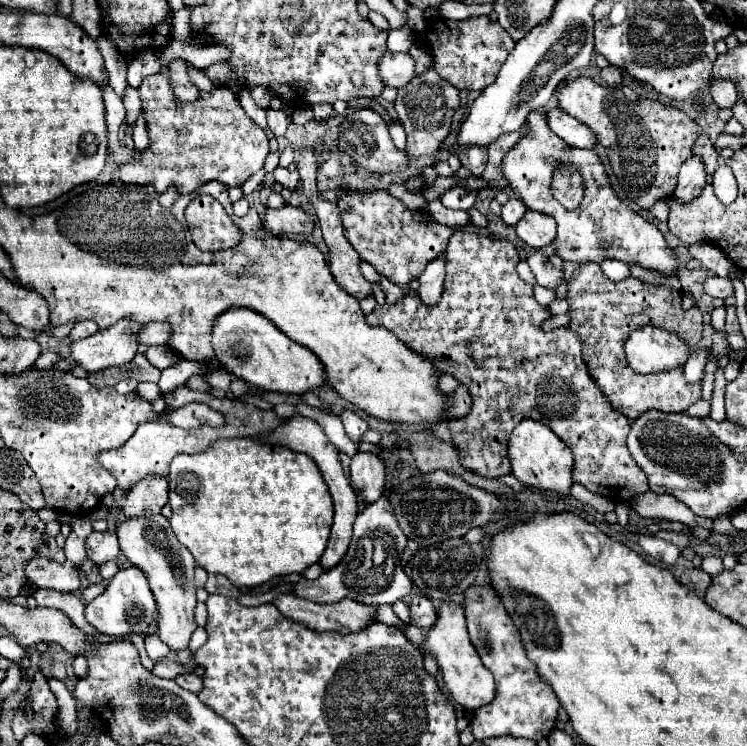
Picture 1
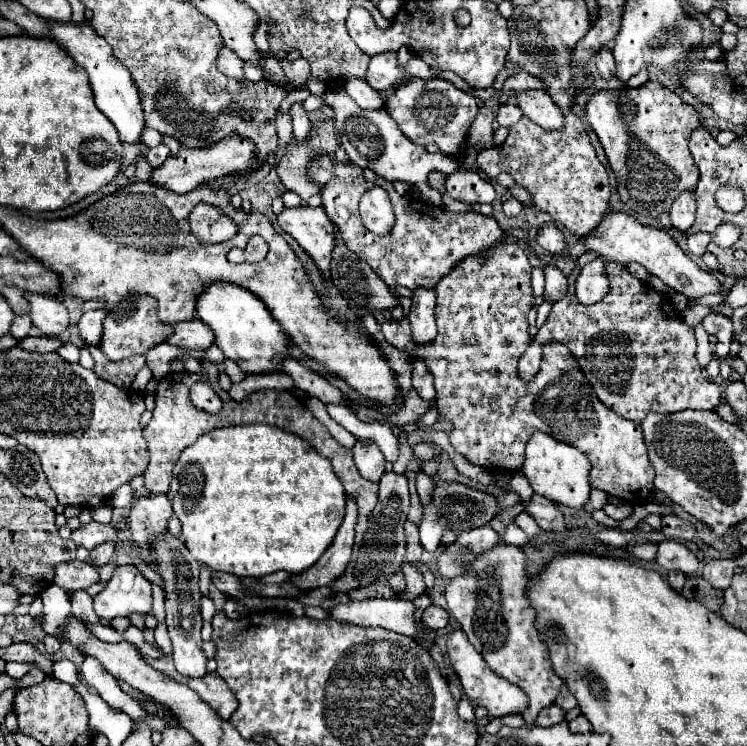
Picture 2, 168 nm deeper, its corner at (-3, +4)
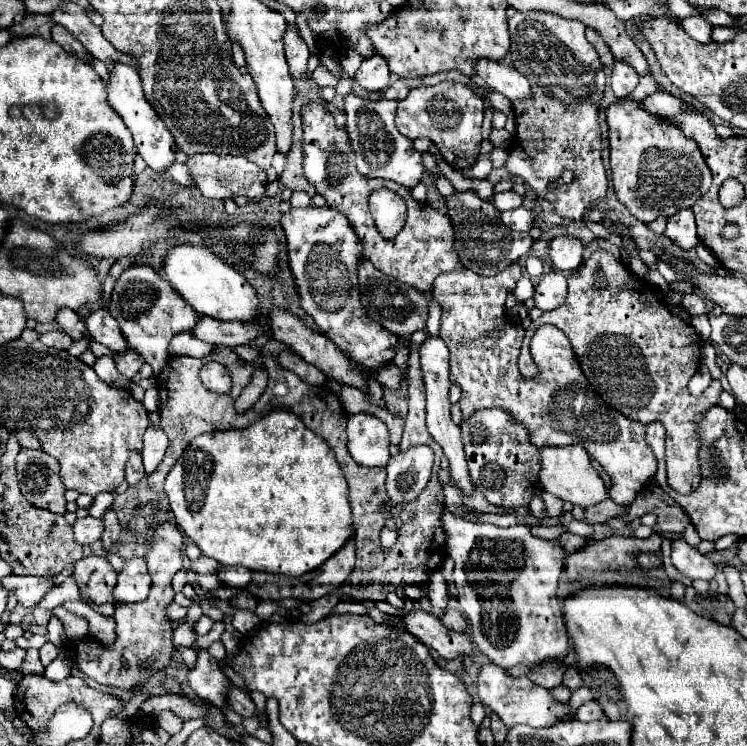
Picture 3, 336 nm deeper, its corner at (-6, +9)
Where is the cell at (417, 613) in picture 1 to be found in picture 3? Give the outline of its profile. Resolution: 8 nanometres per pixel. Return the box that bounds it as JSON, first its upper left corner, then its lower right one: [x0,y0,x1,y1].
[441,611,467,633]

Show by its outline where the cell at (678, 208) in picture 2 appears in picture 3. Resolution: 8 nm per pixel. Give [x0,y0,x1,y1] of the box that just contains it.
[665,209,699,251]

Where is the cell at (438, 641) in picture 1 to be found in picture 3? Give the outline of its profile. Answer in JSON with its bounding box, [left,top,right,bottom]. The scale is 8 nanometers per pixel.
[477,665,571,727]

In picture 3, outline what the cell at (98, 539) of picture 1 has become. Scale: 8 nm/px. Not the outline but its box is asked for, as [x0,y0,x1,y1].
[73,515,103,545]

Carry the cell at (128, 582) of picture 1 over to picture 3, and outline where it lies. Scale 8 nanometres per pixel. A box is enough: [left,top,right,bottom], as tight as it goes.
[113,557,151,603]

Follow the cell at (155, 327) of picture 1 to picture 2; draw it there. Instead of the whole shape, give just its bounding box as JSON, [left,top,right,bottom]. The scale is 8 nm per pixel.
[166,318,214,348]

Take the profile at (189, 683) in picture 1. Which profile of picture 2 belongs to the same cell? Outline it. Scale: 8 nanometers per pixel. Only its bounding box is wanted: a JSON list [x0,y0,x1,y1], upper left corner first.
[186,672,236,720]

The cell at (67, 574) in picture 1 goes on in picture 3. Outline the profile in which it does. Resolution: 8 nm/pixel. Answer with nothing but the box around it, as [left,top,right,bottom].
[73,555,117,605]

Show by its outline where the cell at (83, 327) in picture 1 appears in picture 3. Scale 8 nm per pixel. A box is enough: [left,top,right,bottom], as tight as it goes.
[87,309,131,353]

